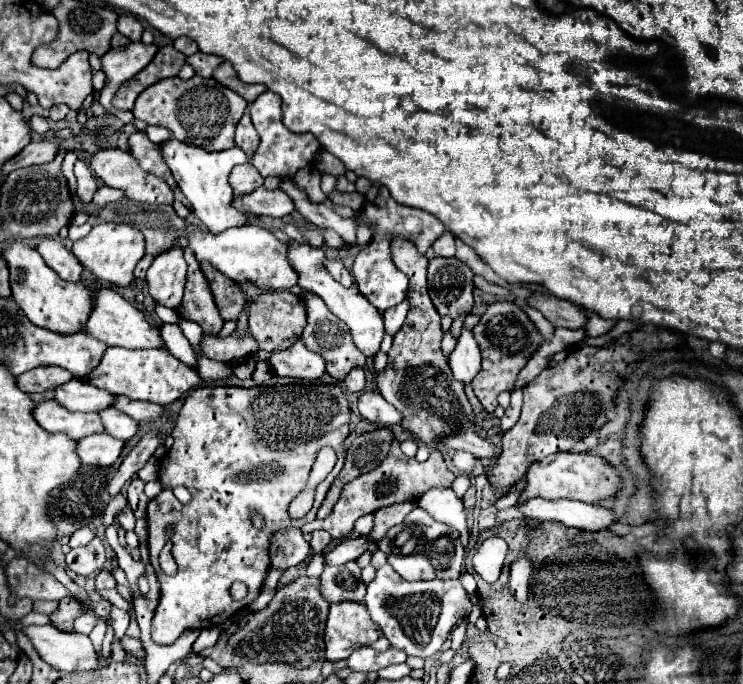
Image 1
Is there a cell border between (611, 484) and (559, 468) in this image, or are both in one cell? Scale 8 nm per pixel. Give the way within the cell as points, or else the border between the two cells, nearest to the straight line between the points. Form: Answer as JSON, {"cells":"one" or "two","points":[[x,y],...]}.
{"cells":"one","points":[[581,486],[557,471]]}

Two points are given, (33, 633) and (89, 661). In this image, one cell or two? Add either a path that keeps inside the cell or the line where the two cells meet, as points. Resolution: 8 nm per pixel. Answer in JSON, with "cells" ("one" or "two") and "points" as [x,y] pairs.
{"cells":"one","points":[[56,640]]}

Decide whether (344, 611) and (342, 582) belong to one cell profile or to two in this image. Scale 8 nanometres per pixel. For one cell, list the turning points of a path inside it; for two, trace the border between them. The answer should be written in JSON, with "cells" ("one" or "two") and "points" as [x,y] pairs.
{"cells":"two","points":[[330,603],[339,603],[344,601],[364,603]]}

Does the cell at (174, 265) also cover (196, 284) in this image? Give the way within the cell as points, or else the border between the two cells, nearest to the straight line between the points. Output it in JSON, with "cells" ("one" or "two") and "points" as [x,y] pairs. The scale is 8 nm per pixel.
{"cells":"two","points":[[176,311],[176,309],[180,307],[184,296],[186,273],[188,270],[187,263],[184,259],[184,246]]}

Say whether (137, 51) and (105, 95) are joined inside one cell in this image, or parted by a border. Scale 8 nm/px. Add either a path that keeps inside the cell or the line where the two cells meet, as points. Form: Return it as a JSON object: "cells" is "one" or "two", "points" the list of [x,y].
{"cells":"one","points":[[116,77]]}

